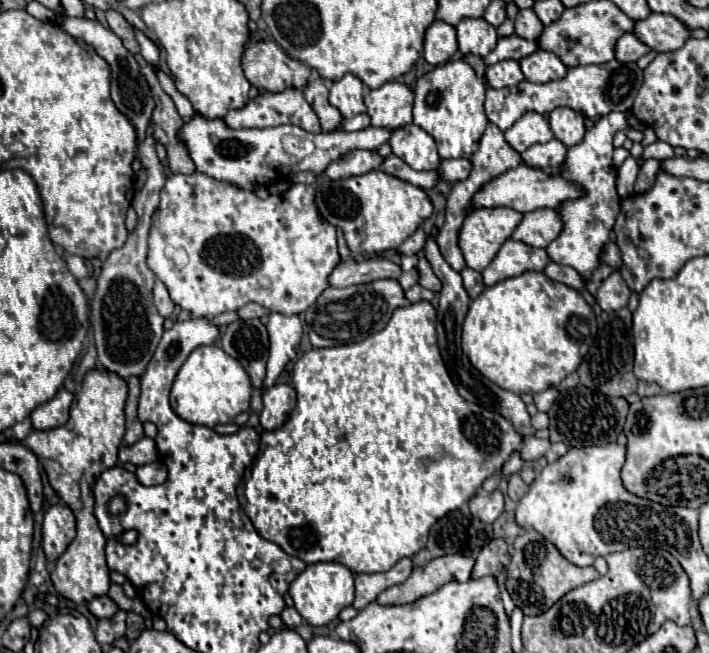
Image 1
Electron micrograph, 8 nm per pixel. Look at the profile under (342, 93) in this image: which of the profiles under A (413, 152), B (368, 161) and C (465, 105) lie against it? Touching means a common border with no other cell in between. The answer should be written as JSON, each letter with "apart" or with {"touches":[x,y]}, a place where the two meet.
{"A":"apart","B":"apart","C":"apart"}

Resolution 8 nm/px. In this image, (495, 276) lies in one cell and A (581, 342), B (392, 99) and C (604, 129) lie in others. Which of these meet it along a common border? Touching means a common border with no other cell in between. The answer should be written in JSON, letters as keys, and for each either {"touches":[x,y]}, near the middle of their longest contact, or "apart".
{"A":{"touches":[515,276]},"B":"apart","C":{"touches":[548,254]}}

